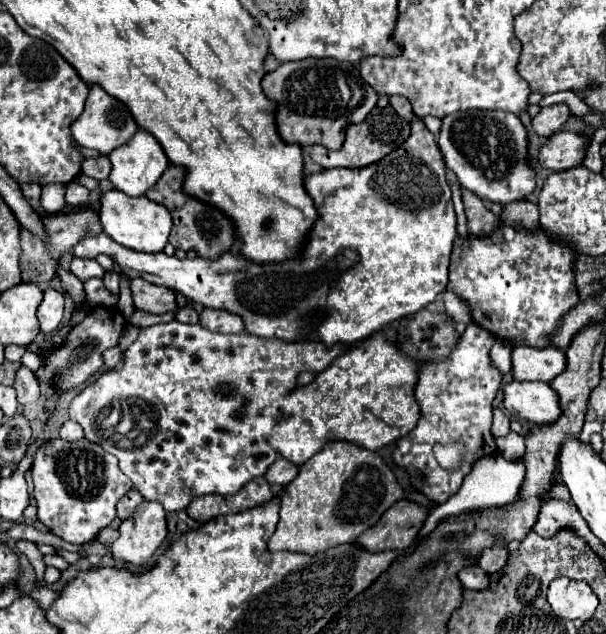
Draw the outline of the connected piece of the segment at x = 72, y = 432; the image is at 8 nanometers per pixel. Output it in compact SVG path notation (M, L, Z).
M66 420L62 424L62 428L60 428L60 436L64 440L80 440L80 438L84 438L84 432L82 432L82 426L80 424L76 424L72 420Z

